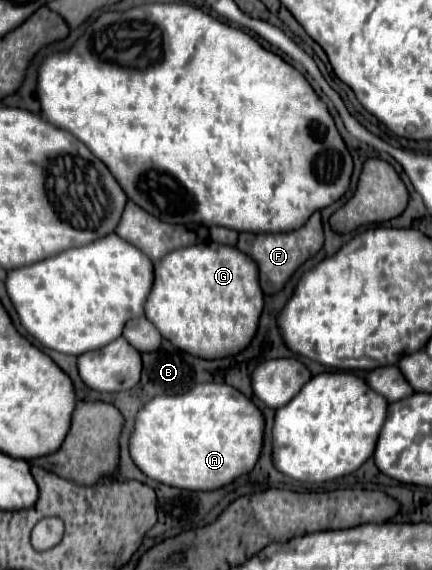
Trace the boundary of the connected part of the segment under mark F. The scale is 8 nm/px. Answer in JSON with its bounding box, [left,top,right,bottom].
[237,212,323,294]

